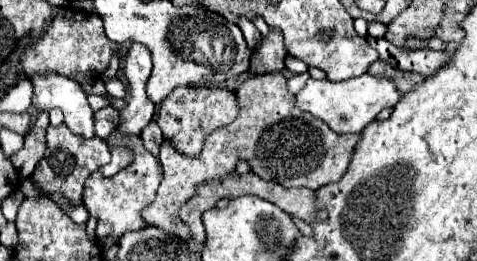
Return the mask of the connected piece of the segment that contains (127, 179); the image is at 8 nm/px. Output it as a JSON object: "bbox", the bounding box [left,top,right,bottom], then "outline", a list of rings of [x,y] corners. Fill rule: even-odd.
{"bbox":[83,128,161,238],"outline":[[[117,128],[111,132],[111,136],[105,140],[109,148],[115,146],[127,146],[129,150],[133,150],[135,160],[123,168],[121,172],[117,172],[111,178],[105,178],[99,172],[93,172],[87,180],[85,180],[85,196],[83,196],[83,206],[87,208],[89,216],[97,218],[97,238],[105,238],[105,236],[117,236],[121,238],[125,232],[133,232],[133,230],[141,230],[143,226],[147,226],[141,218],[141,210],[145,206],[149,206],[155,200],[157,188],[161,184],[161,166],[159,162],[153,158],[153,154],[143,146],[141,136],[127,136],[121,134]]]}

